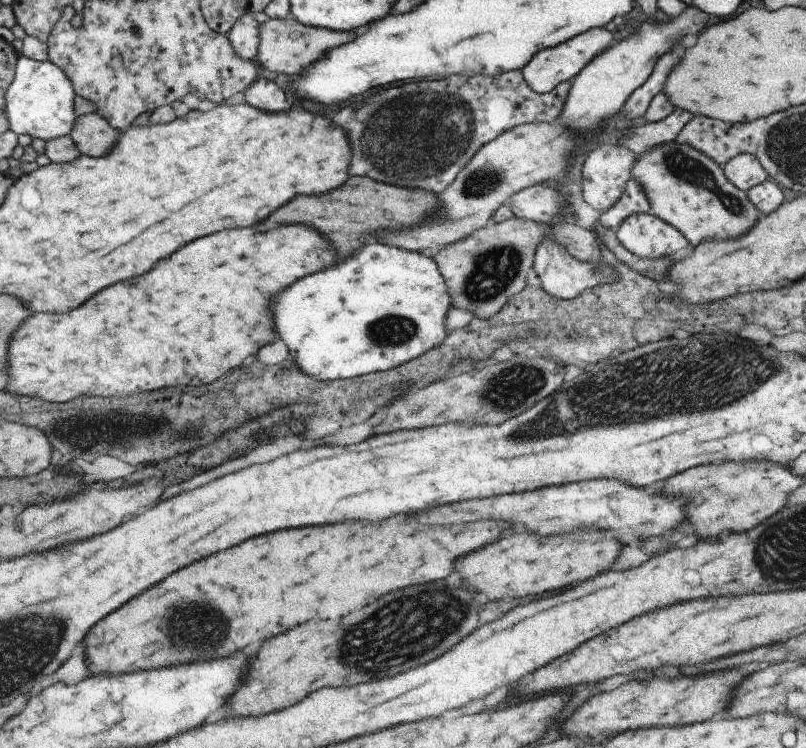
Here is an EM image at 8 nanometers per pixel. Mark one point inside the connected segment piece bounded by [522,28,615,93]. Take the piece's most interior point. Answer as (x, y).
(550, 67)

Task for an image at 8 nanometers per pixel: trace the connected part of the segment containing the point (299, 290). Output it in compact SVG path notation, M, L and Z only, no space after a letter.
M371 242L371 244L367 243L367 246L361 252L357 252L355 256L351 256L347 260L343 259L343 262L339 262L333 268L327 268L323 272L317 272L317 274L311 274L307 278L301 278L299 282L295 282L287 290L283 290L273 300L273 306L271 306L273 322L275 322L275 330L277 330L277 338L281 338L281 342L285 342L285 346L289 348L289 354L293 354L295 364L305 374L309 374L313 378L321 378L321 380L358 377L359 375L367 374L367 372L374 373L375 371L392 369L415 357L421 357L428 350L438 347L448 335L448 330L446 329L446 314L449 309L450 294L433 257L423 255L419 251L408 251L407 249L400 249L399 247L379 242L377 244L375 242Z

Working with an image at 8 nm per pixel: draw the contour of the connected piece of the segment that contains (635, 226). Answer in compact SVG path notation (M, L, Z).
M649 212L628 216L614 231L621 246L639 258L667 257L688 244L676 228Z

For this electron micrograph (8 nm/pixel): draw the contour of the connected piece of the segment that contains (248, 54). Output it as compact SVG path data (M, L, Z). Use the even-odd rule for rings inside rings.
M249 10L235 21L226 37L237 56L248 61L255 60L260 41L259 25Z

